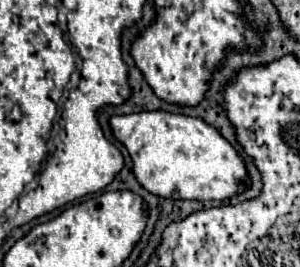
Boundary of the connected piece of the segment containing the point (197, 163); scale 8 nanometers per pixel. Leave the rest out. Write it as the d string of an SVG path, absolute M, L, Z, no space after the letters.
M140 111L112 115L114 137L128 149L136 181L150 193L172 199L224 201L242 191L244 161L236 149L208 123L168 111Z

